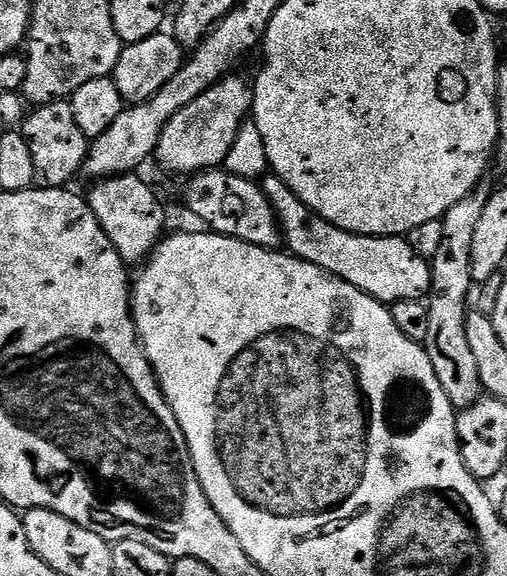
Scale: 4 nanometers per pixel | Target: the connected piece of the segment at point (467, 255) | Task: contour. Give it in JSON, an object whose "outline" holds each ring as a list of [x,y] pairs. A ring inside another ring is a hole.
{"outline":[[[485,189],[470,191],[453,209],[444,213],[442,221],[445,233],[437,257],[429,260],[431,265],[431,293],[426,300],[429,309],[429,337],[425,337],[423,346],[445,389],[445,397],[456,407],[462,409],[473,405],[484,394],[484,387],[478,376],[477,360],[469,349],[469,337],[465,337],[465,325],[469,304],[467,298],[473,288],[473,232],[481,222],[481,213],[485,210],[485,201],[489,201],[491,191]]]}

